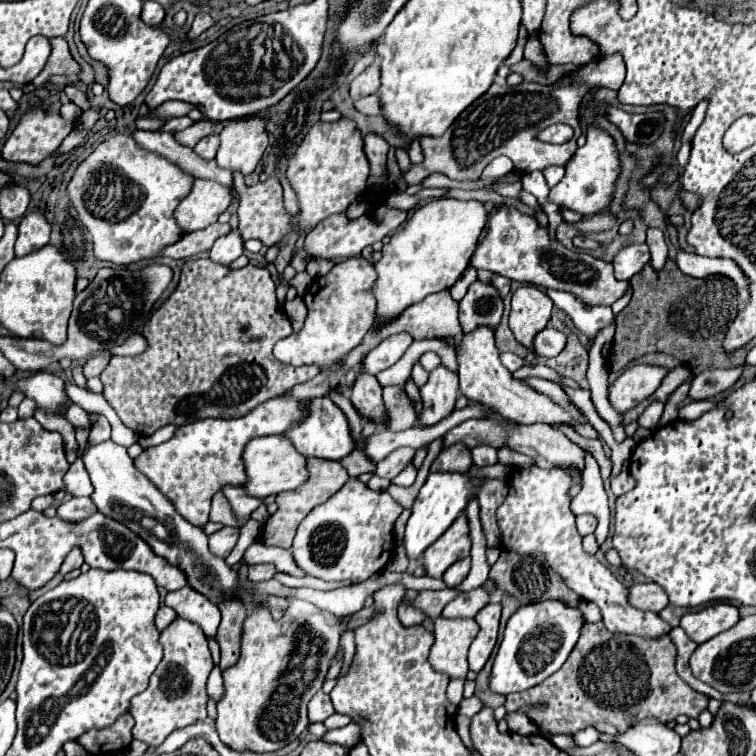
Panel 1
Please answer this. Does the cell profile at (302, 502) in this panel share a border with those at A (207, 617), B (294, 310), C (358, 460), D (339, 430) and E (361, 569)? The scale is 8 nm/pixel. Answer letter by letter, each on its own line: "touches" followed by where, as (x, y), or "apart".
A: apart
B: apart
C: touches (344, 469)
D: touches (323, 459)
E: touches (313, 509)

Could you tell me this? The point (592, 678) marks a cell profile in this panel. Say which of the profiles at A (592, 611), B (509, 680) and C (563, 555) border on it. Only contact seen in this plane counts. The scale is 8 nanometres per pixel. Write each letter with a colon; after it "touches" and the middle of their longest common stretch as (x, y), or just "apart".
A: touches (593, 622)
B: touches (553, 673)
C: touches (631, 634)

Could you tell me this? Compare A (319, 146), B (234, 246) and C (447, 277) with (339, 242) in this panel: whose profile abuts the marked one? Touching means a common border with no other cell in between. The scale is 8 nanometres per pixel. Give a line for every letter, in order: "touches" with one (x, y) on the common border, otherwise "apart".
A: touches (324, 219)
B: apart
C: touches (402, 224)

